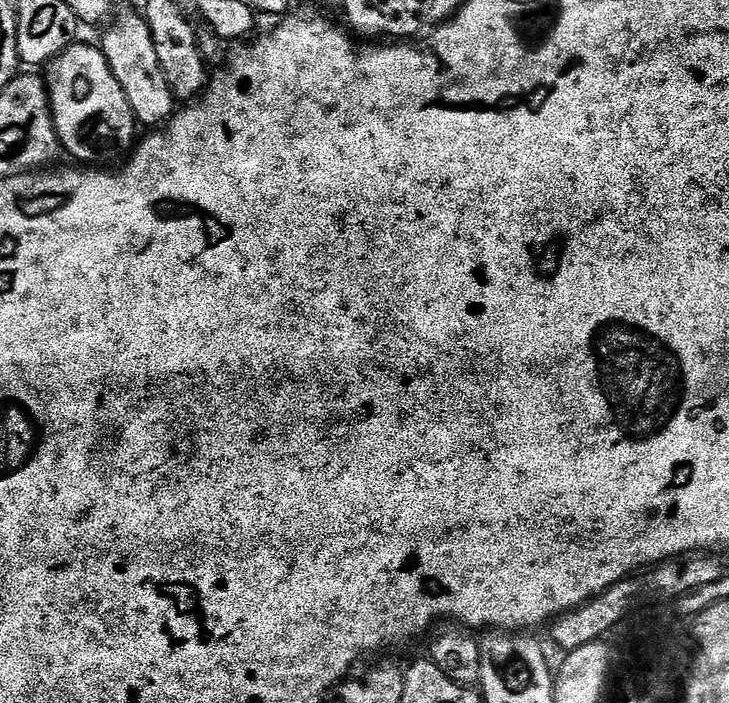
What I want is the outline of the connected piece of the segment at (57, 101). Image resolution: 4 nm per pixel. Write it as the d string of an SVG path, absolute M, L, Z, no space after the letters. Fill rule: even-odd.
M73 42L47 69L46 83L52 101L56 139L61 149L66 148L72 155L85 160L88 163L85 165L112 166L108 165L116 160L112 151L133 151L138 140L138 121L126 98L126 90L122 90L118 78L114 78L114 70L110 70L103 47L80 43ZM96 140L101 140L100 148L104 152L95 148Z

